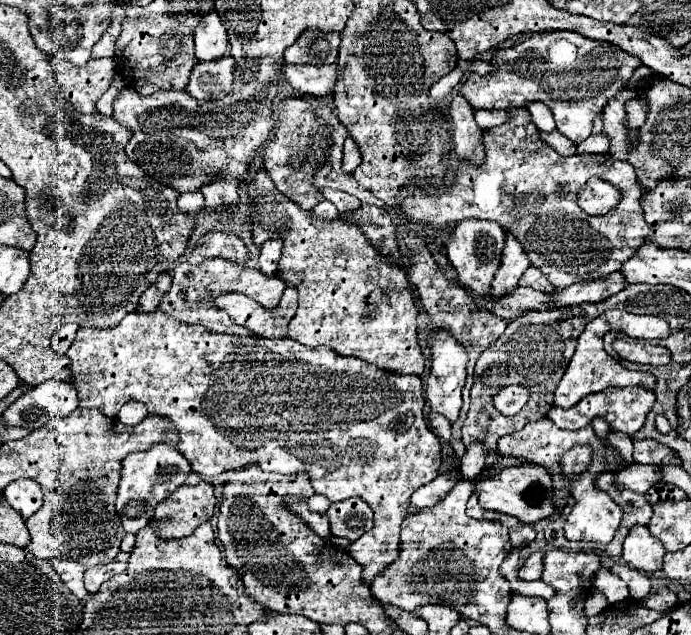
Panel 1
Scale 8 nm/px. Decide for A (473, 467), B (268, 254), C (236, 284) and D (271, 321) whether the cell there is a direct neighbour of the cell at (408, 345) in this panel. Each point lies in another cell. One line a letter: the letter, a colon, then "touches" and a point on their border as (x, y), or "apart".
A: apart
B: touches (280, 249)
C: touches (281, 277)
D: touches (296, 307)

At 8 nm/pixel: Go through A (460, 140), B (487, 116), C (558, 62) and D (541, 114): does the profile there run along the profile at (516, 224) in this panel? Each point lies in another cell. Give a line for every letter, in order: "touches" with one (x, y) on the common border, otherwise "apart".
A: touches (484, 154)
B: touches (501, 124)
C: touches (516, 107)
D: touches (532, 119)

